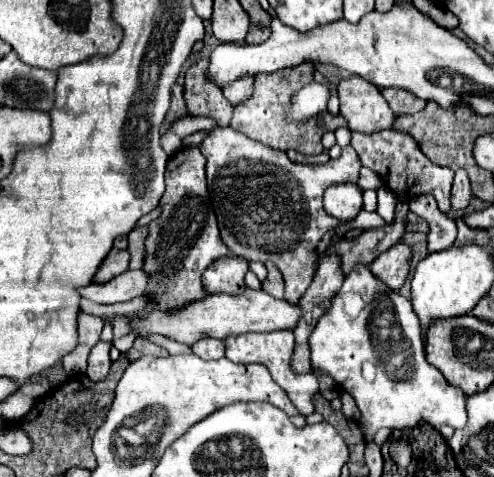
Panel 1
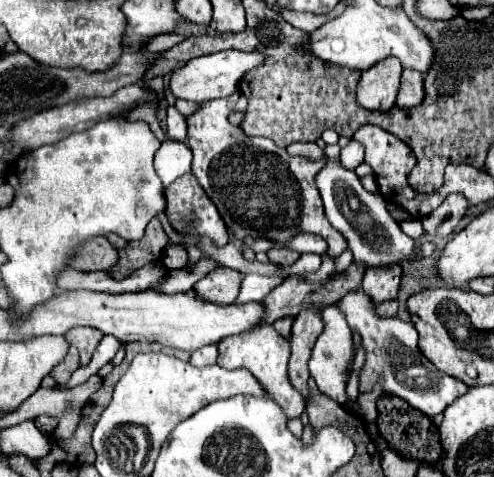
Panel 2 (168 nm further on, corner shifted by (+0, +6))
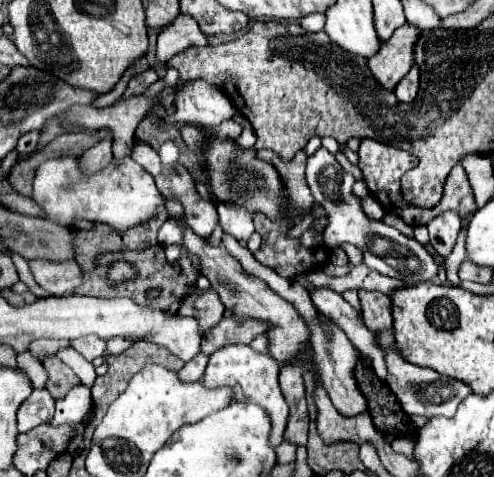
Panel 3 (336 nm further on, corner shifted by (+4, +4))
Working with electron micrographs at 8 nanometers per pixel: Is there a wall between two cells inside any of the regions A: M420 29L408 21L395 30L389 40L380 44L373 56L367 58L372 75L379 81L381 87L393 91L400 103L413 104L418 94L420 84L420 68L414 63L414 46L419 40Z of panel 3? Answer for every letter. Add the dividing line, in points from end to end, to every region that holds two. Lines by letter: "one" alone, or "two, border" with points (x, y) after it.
A: two, border (414, 63), (395, 84), (393, 91)

